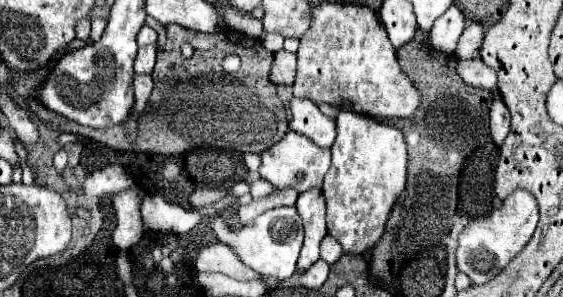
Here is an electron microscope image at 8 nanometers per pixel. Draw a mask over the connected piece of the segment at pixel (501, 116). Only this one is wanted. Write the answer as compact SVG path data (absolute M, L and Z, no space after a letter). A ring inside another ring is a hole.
M500 98L490 102L490 134L494 142L500 146L510 132L510 112Z

